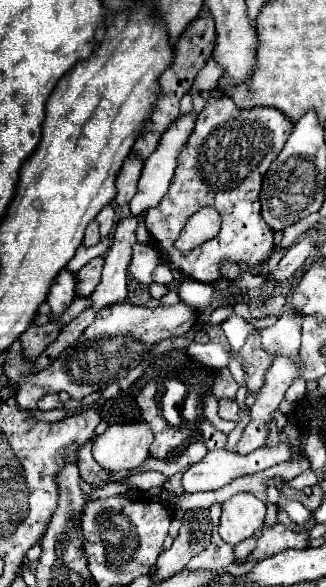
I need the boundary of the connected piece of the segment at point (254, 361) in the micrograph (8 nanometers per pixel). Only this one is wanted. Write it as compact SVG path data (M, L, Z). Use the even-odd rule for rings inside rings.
M251 332L247 342L243 344L243 348L239 350L241 358L243 358L243 370L245 370L245 388L249 394L255 394L263 380L265 380L265 372L271 366L271 356L267 352L261 350L261 340L259 340L259 332Z

